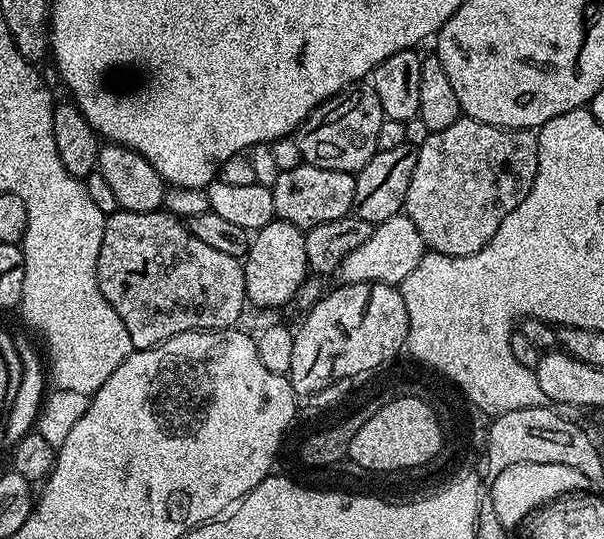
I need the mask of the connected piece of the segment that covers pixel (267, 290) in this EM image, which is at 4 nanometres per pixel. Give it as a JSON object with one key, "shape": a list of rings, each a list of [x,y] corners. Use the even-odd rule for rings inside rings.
{"shape":[[[279,219],[255,231],[248,247],[248,256],[242,261],[246,298],[251,304],[253,301],[260,309],[276,309],[286,304],[292,296],[293,300],[303,290],[310,277],[304,234],[305,230],[294,227],[294,223]]]}

